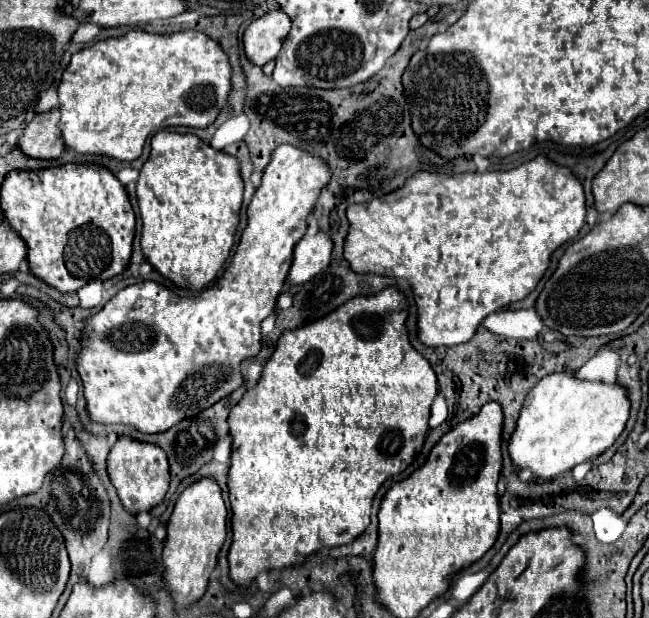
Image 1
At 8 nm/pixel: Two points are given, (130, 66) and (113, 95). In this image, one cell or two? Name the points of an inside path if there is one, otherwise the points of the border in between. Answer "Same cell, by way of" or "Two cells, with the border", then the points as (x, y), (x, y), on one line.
Same cell, by way of (116, 78)

